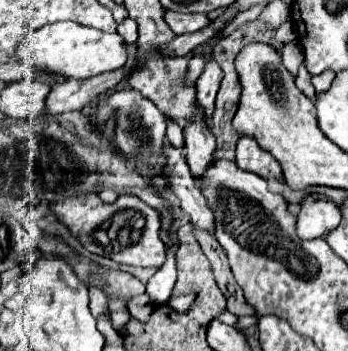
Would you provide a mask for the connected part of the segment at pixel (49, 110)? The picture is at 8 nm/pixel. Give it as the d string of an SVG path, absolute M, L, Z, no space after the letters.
M116 69L112 73L100 73L96 77L88 79L68 79L62 85L56 85L50 89L50 95L46 99L44 115L56 115L72 109L82 109L90 103L96 95L112 89L128 71Z

